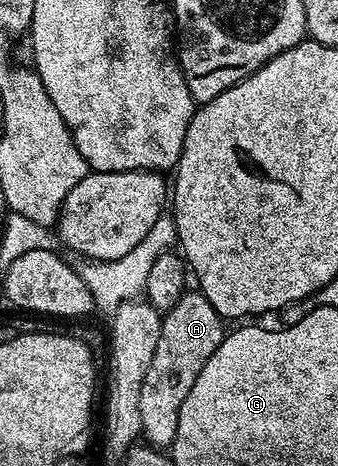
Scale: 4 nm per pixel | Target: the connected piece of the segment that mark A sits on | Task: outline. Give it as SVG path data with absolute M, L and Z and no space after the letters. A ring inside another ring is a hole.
M187 291L170 309L165 310L160 327L160 339L156 339L156 352L148 363L148 375L144 375L144 387L140 387L140 423L145 444L159 450L171 448L176 439L178 412L196 383L196 375L204 371L204 363L212 359L216 347L224 336L224 319L208 303L203 293Z

